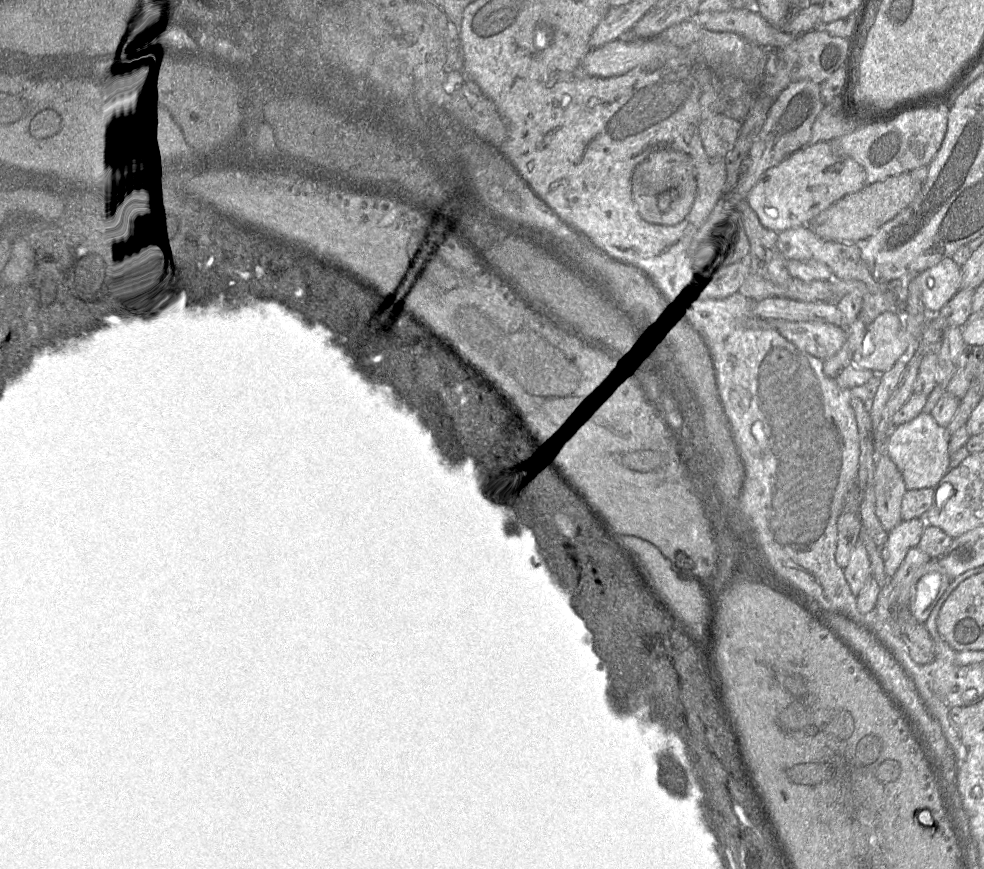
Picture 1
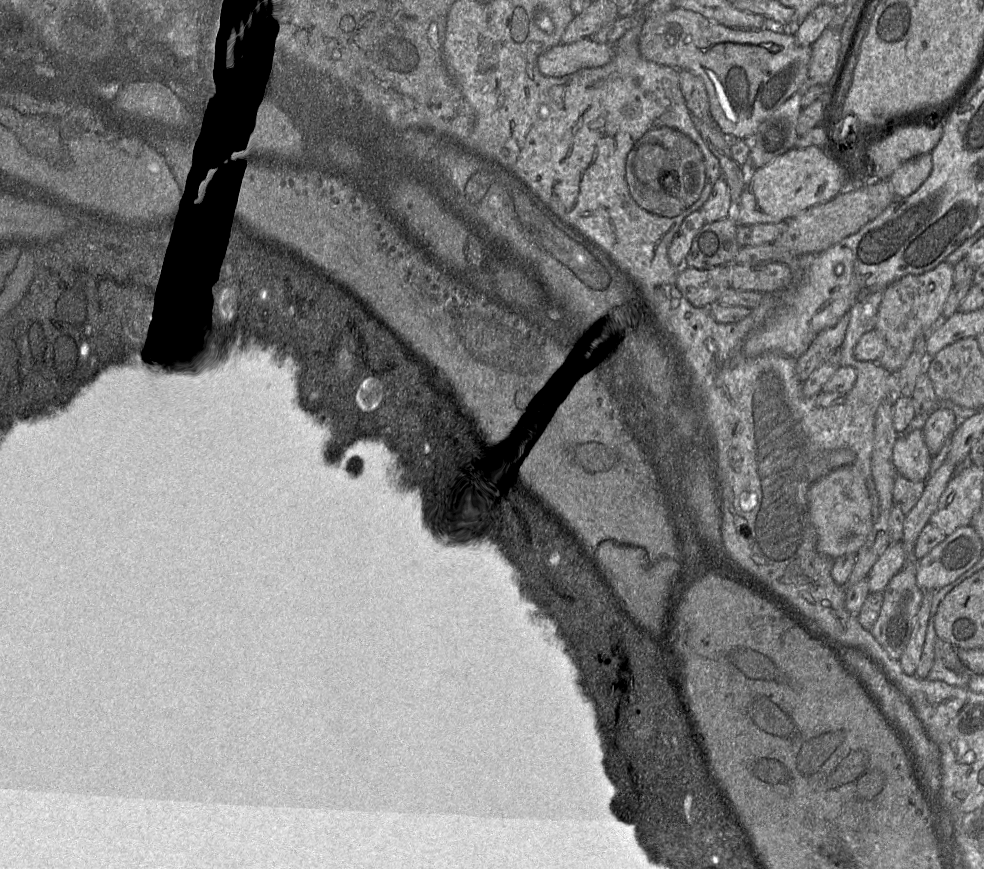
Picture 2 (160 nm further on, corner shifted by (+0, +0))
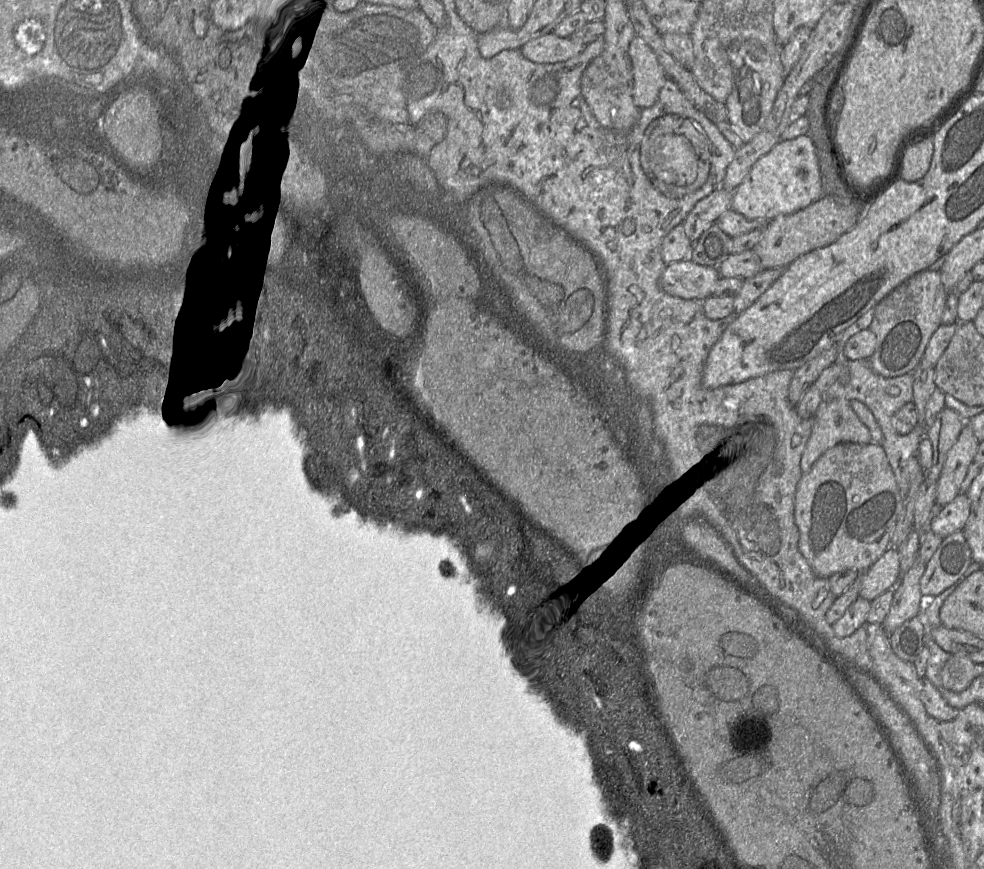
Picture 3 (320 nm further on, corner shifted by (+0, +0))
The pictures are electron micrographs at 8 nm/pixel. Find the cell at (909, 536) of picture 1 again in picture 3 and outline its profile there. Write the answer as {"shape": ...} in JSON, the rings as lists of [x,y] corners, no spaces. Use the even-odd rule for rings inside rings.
{"shape":[[[889,547],[867,570],[861,573],[859,597],[872,601],[883,592],[893,590],[900,579],[897,548]]]}

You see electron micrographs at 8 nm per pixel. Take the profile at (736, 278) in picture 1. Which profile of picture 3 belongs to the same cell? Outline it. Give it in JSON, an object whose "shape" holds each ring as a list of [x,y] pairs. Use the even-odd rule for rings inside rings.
{"shape":[[[681,260],[666,266],[658,285],[671,296],[703,302],[712,295],[719,278],[718,268],[702,266],[691,260]]]}

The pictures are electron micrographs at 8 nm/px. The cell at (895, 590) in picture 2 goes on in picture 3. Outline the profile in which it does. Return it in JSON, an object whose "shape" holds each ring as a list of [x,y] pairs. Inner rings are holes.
{"shape":[[[917,615],[889,634],[889,641],[901,660],[914,663],[925,645],[926,635],[928,627],[922,615]]]}

